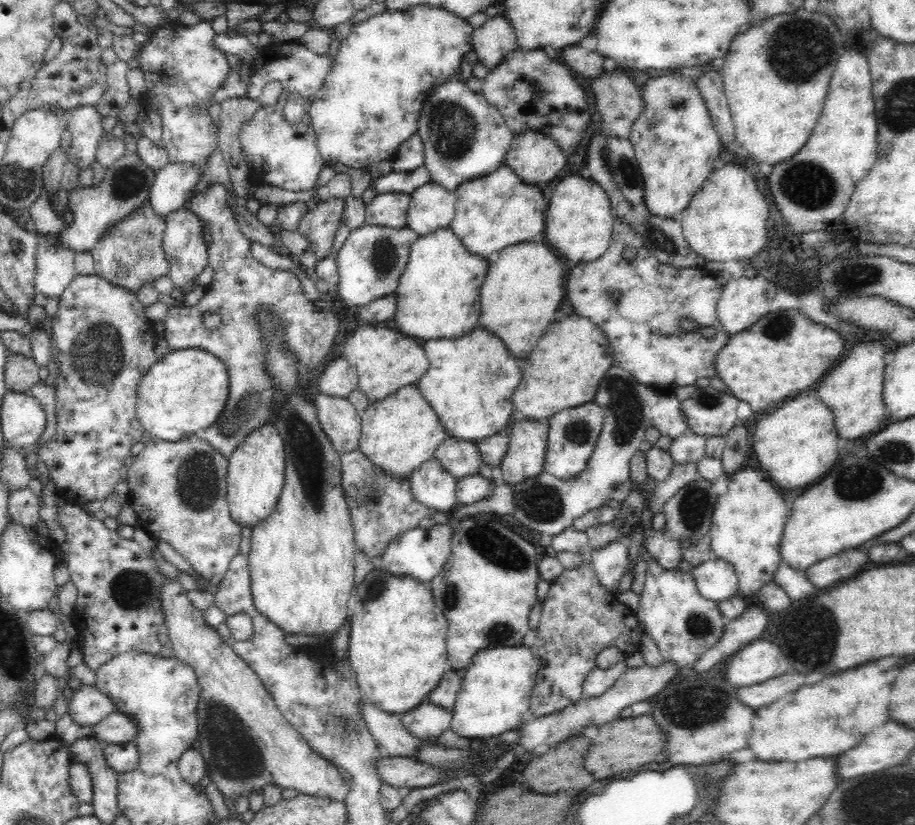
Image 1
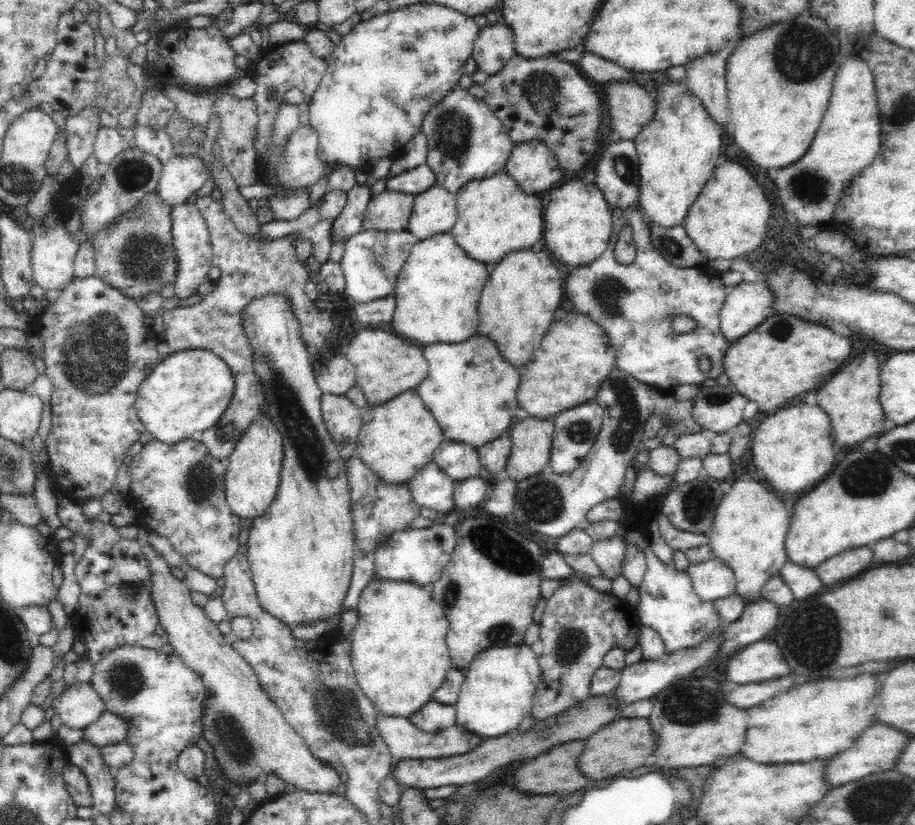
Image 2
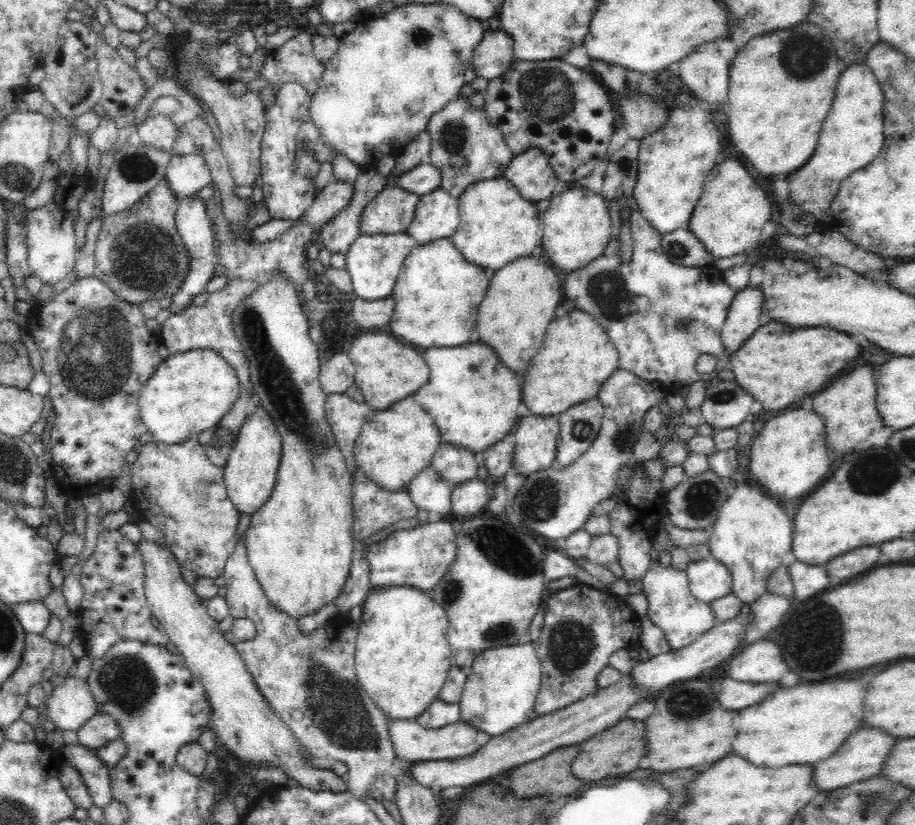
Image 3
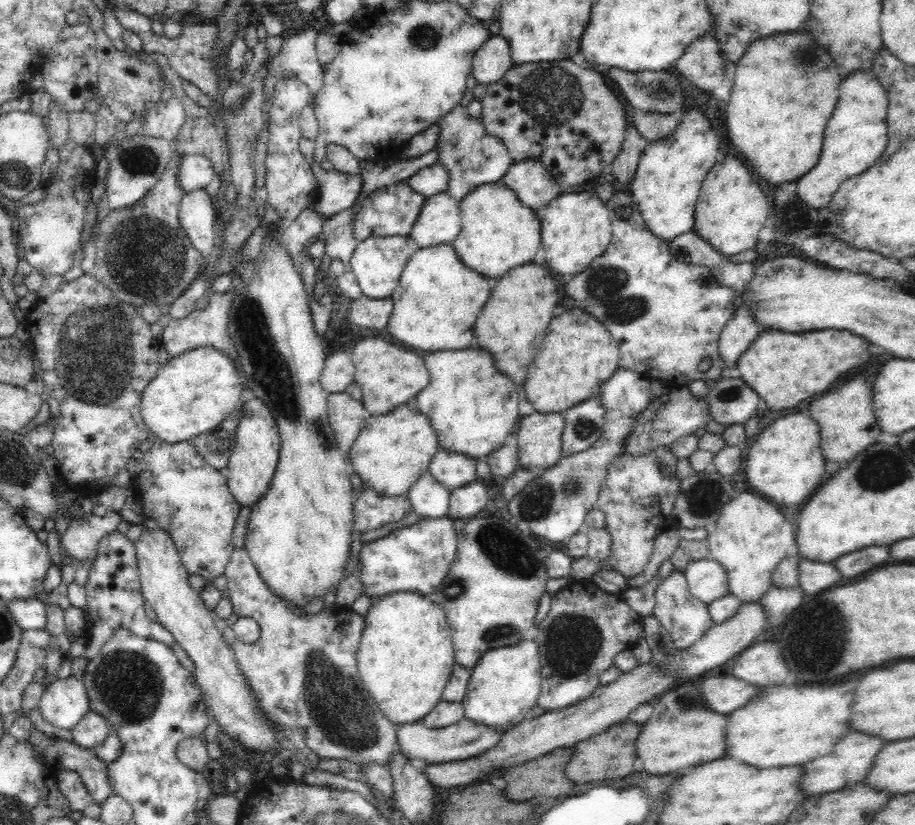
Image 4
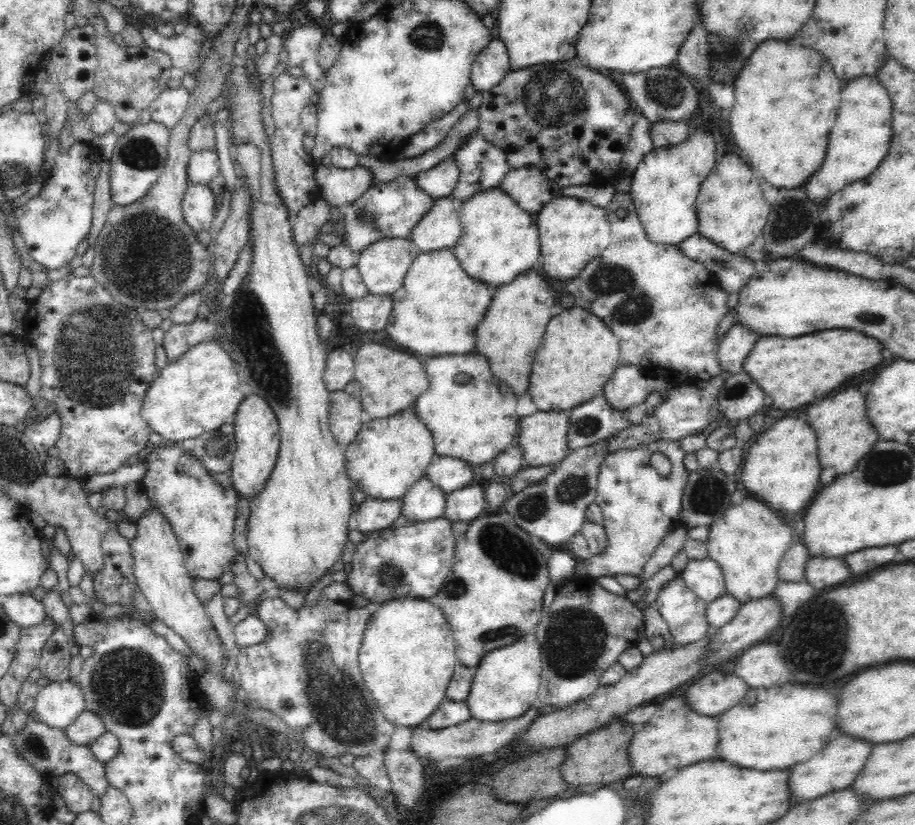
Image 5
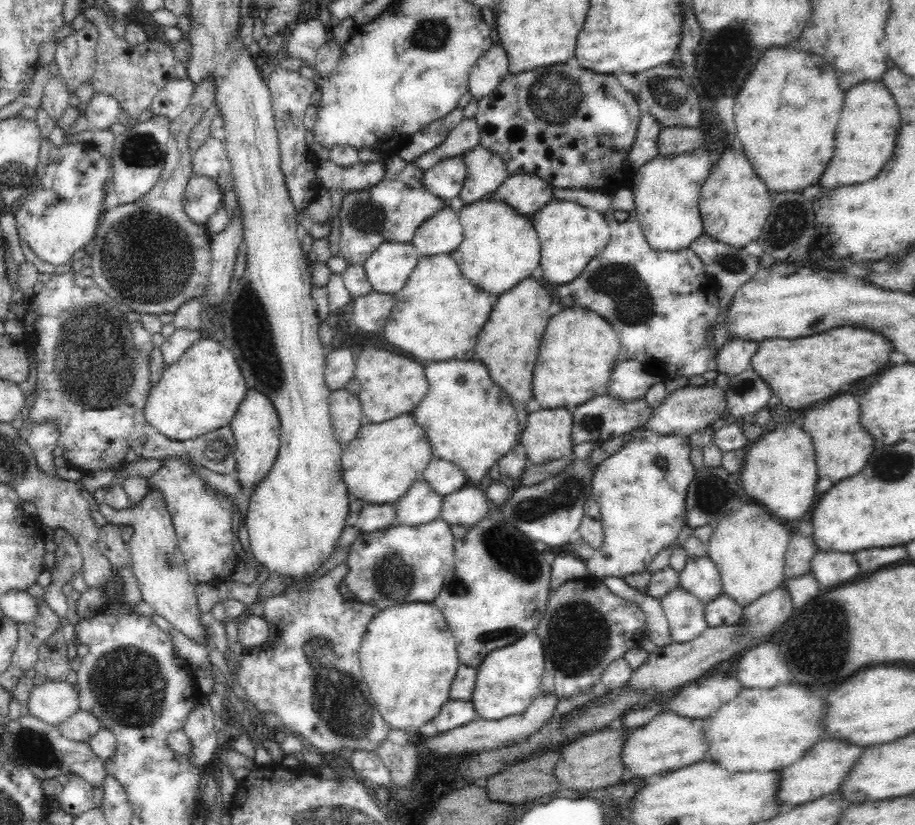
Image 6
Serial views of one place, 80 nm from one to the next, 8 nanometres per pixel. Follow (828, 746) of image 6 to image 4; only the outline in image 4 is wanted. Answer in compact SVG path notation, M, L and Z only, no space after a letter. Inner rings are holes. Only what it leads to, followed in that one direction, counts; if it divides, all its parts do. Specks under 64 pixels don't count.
M848 732L842 740L836 743L832 749L832 754L816 758L816 762L804 764L804 778L802 778L802 788L806 794L826 794L848 787L866 780L871 766L876 765L878 753L883 749L886 740L866 734L865 732Z

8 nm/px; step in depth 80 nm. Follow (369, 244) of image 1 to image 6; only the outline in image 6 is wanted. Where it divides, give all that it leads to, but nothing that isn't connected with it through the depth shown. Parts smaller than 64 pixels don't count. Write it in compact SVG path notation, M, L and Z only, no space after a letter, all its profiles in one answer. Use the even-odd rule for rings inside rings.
M382 242L362 263L373 291L391 294L402 290L422 254L412 242Z

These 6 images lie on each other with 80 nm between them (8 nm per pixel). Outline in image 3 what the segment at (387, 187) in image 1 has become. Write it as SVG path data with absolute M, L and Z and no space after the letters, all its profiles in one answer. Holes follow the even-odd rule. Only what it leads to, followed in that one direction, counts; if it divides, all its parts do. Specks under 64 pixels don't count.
M422 162L394 180L395 186L424 196L440 187L440 171L430 162Z

